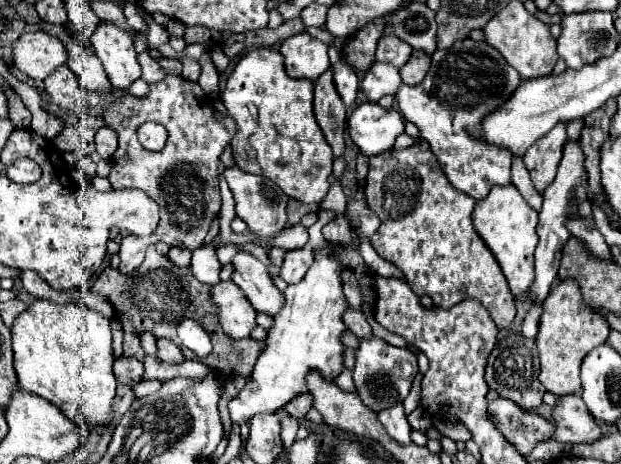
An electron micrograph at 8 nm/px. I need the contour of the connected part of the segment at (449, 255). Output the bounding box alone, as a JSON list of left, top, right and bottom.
[365,139,515,329]

